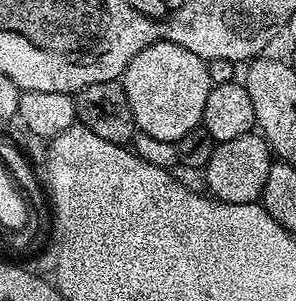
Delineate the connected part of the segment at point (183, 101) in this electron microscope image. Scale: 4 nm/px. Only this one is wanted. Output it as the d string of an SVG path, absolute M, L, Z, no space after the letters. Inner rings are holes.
M174 43L151 45L135 56L131 65L127 65L123 82L140 134L155 137L155 141L177 144L191 133L191 129L201 126L203 105L207 105L211 82L208 62L195 57L195 53Z

